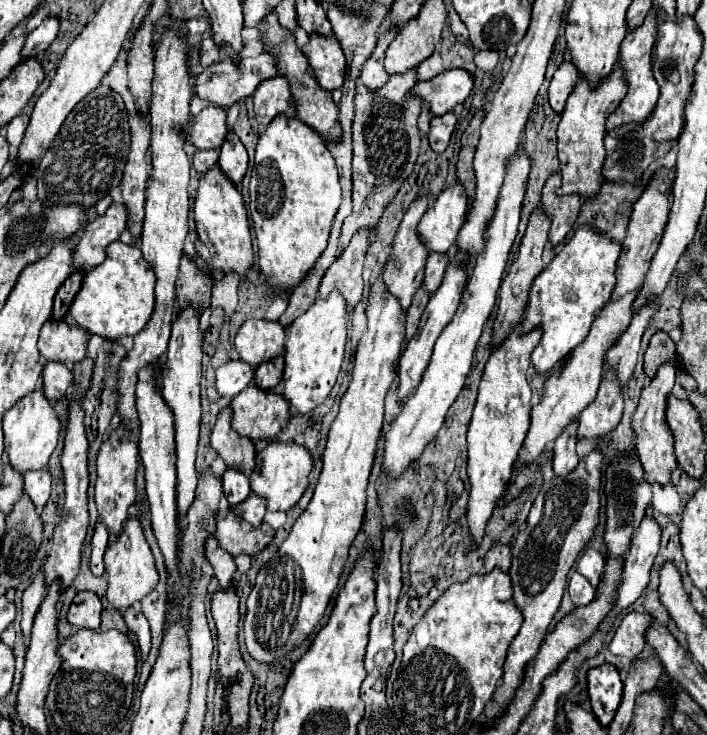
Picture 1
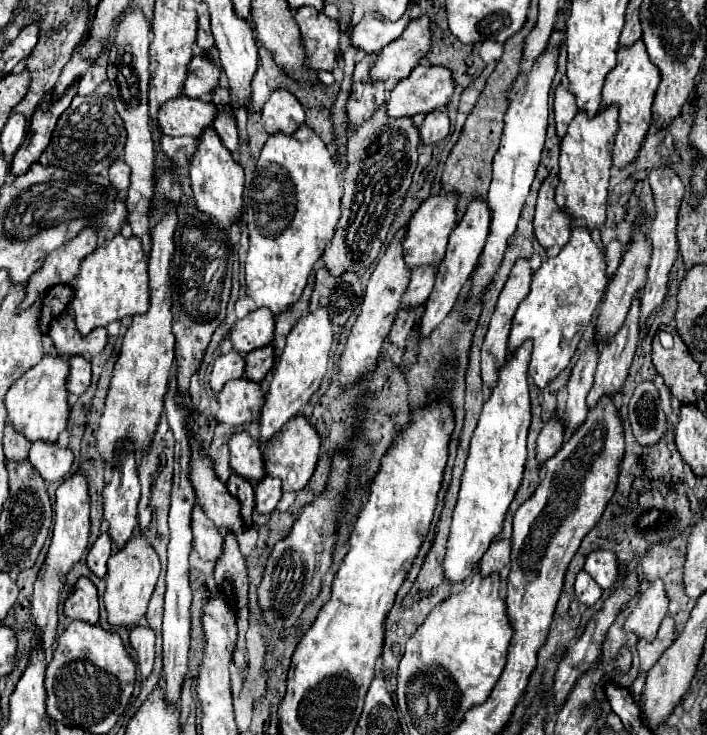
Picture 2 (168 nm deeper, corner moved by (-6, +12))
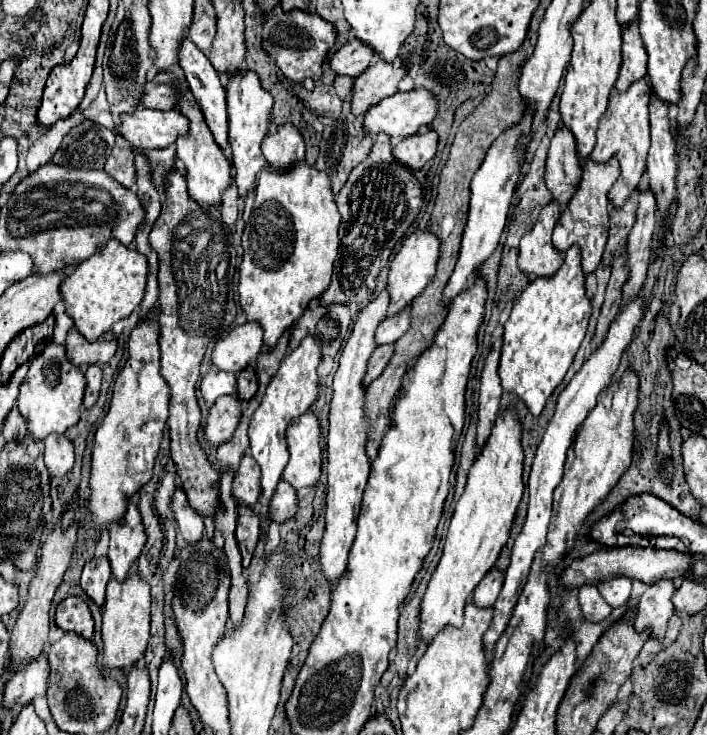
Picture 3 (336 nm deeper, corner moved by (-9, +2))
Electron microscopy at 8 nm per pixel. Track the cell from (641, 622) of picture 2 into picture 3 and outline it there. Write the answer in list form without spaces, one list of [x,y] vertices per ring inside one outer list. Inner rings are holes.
[[[657,580],[645,590],[645,594],[639,600],[637,616],[633,624],[637,632],[651,628],[651,638],[663,640],[667,622],[675,612],[675,606],[671,602],[673,592],[675,586],[671,580]]]

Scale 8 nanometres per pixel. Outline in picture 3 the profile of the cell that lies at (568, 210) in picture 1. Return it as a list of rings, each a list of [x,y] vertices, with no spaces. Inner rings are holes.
[[[549,202],[535,222],[533,230],[521,238],[519,250],[519,268],[531,276],[553,276],[563,264],[565,252],[557,250],[551,242],[555,222],[559,220],[561,206]]]

